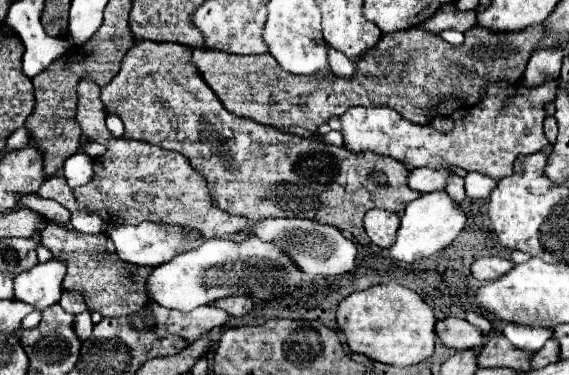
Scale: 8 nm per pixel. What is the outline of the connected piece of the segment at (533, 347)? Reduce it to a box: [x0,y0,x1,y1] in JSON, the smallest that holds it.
[503,324,551,354]

